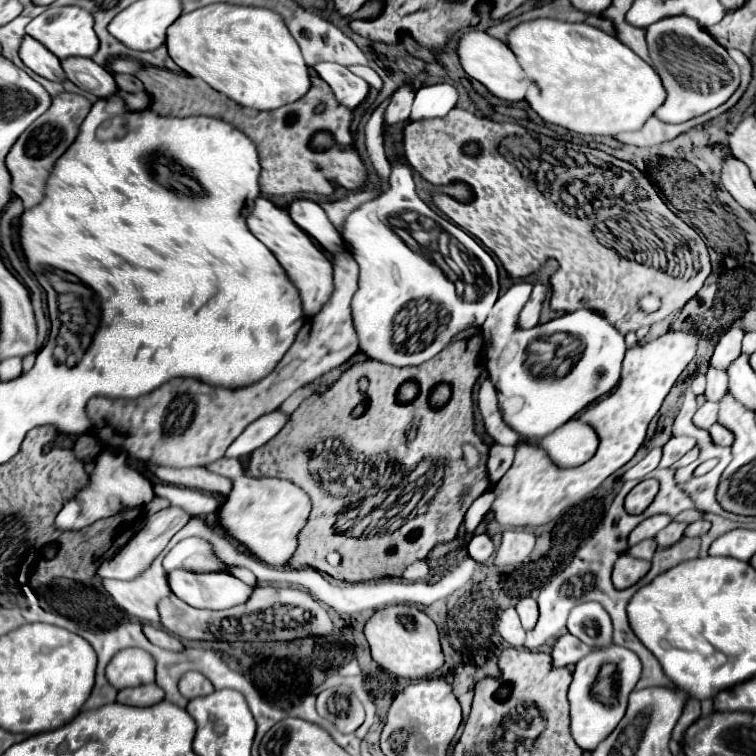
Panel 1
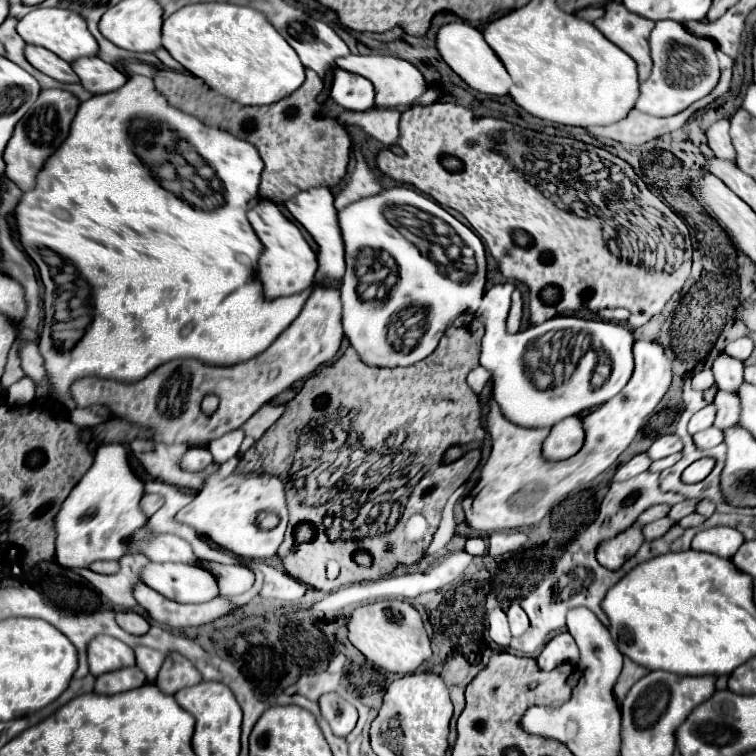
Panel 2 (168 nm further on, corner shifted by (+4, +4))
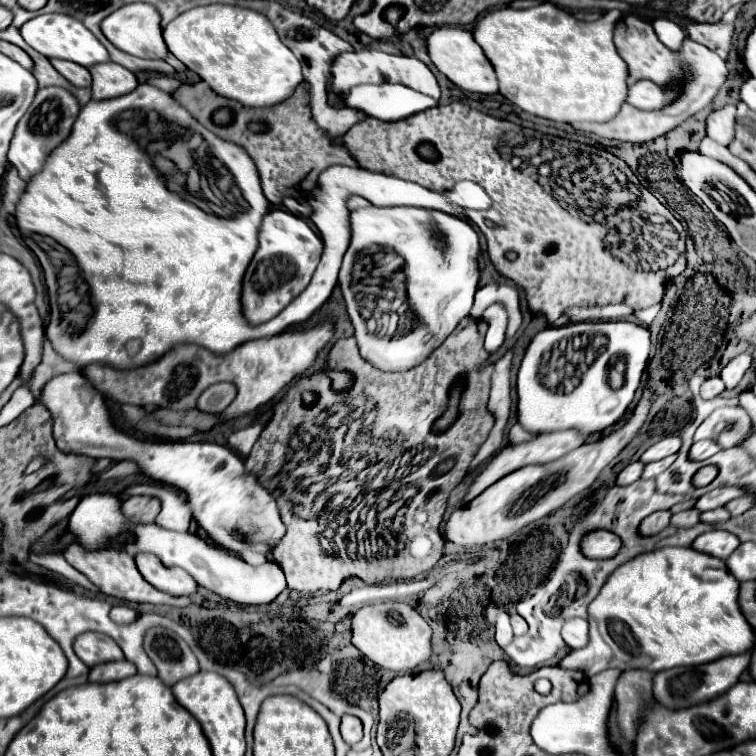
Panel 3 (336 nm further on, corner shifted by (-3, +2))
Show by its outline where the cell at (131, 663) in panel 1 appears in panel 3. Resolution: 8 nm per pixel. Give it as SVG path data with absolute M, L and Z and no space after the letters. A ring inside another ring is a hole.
M82 633L76 639L76 655L88 665L88 667L96 667L100 663L108 663L108 661L122 661L124 653L122 649L116 645L116 641L112 641L112 637L102 635L102 633Z

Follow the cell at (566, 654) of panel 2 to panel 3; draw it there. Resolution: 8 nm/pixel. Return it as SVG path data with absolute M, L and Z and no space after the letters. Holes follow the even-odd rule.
M664 547L656 549L656 553L644 553L620 567L620 571L604 583L600 597L596 597L590 607L588 647L568 651L558 667L580 669L584 675L594 675L610 667L618 667L620 671L646 669L658 673L672 667L692 667L728 655L748 653L754 647L754 629L740 609L738 595L740 581L728 573L726 563L718 557L704 555L692 547Z

